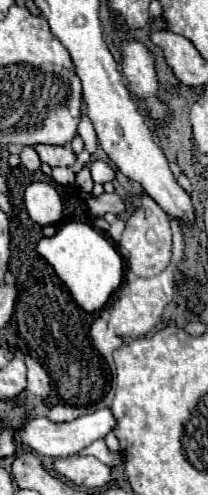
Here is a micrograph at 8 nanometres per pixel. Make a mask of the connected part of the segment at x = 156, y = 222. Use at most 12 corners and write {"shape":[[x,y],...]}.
{"shape":[[130,196],[120,240],[136,276],[156,276],[172,260],[166,212]]}

